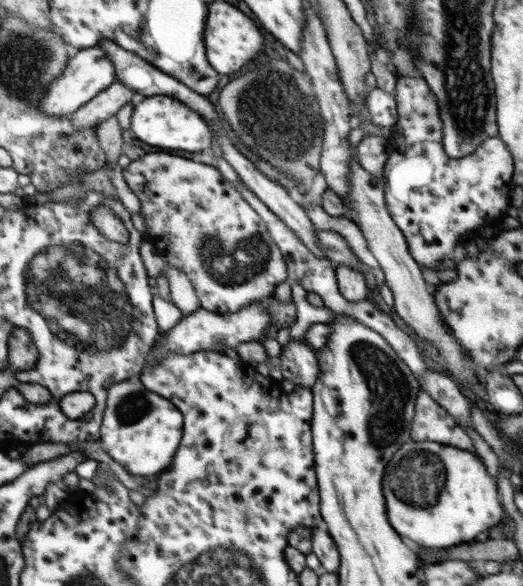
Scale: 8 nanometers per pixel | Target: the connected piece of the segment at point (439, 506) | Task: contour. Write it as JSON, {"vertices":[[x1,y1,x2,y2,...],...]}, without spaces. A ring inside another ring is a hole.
{"vertices":[[431,441,406,442,387,463,382,484,391,526,400,537,409,538,419,546,425,546,425,549,449,549,473,542,483,537,493,526,500,525,503,519,496,478,487,474,483,462,479,458,475,460,475,454,457,450,454,446,443,446]]}

